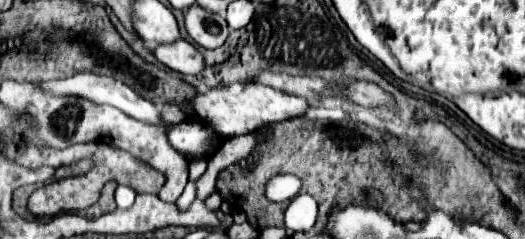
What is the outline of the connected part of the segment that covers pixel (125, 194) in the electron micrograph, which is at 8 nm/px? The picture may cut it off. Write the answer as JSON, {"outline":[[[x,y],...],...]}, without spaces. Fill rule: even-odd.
{"outline":[[[120,184],[120,186],[116,188],[114,196],[117,205],[132,205],[134,203],[136,192],[134,192],[134,190],[128,190],[128,186],[126,186],[126,184]],[[130,194],[132,194],[132,196],[130,196]]]}

